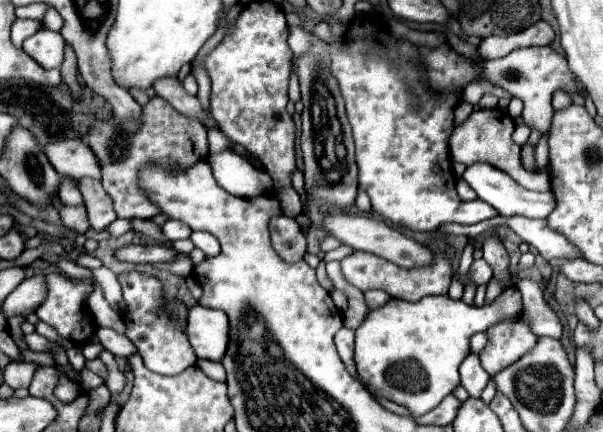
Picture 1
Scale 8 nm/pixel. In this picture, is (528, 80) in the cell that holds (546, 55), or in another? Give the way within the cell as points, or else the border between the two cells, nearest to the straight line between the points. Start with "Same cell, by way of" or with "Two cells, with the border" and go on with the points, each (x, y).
Same cell, by way of (536, 74)

